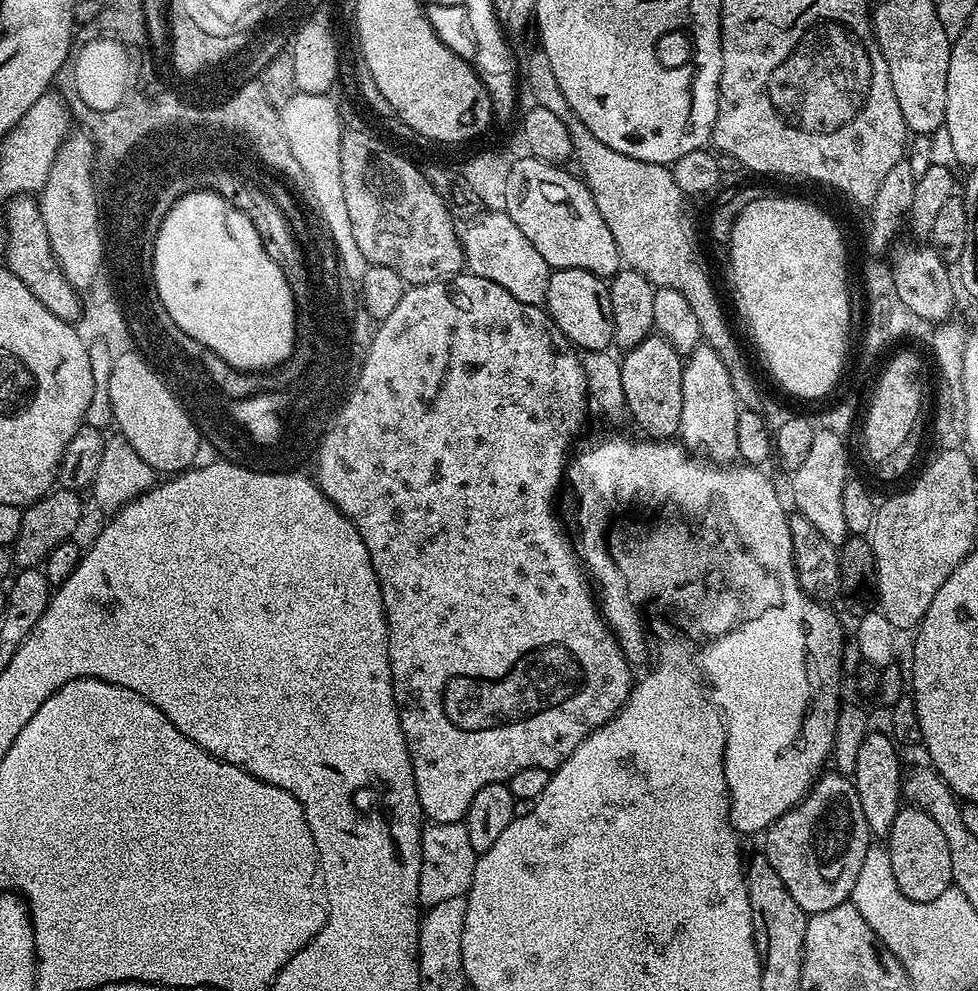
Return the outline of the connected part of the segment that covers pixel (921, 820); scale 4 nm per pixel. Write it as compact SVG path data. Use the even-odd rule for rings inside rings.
M901 807L894 818L894 826L886 837L886 864L894 874L894 882L898 882L900 893L919 904L928 904L934 898L941 896L947 888L953 887L952 851L946 842L946 834L942 834L942 826L938 826L938 822L934 822L930 814L926 814L918 807Z

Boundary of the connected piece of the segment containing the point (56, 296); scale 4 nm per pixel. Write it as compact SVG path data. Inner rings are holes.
M31 195L13 196L6 204L8 221L8 251L6 266L24 283L26 290L38 298L50 314L58 318L75 322L79 319L82 307L82 296L71 282L64 277L60 263L54 258L54 250L50 246L50 238L46 234L46 222L42 222L40 205Z

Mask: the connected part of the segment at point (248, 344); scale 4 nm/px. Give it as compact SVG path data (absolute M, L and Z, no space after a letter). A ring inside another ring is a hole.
M199 190L186 193L169 210L163 220L160 233L156 238L156 247L153 250L153 276L157 284L158 298L165 307L165 316L184 336L196 339L205 348L220 355L232 368L239 368L241 372L260 374L263 368L275 369L283 365L297 345L297 317L296 301L292 294L292 287L284 277L284 271L276 265L276 259L264 248L264 239L258 234L256 223L243 207L235 208L227 195L220 195L215 190Z

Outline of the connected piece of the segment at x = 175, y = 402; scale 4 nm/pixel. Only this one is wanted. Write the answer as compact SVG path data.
M139 351L119 353L110 370L109 402L119 435L157 474L179 474L197 463L202 435L191 413L168 388L166 380Z

